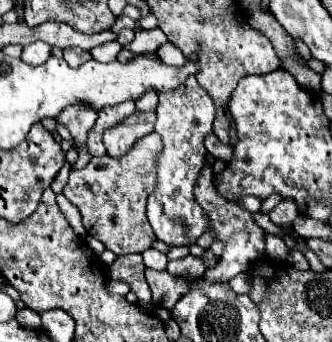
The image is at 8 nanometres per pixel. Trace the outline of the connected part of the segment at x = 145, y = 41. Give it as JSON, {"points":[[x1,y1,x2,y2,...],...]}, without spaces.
{"points":[[158,27,151,30,139,30,135,32,134,40,127,46,126,49,132,51,135,55,156,53,158,48,168,42,167,37]]}

